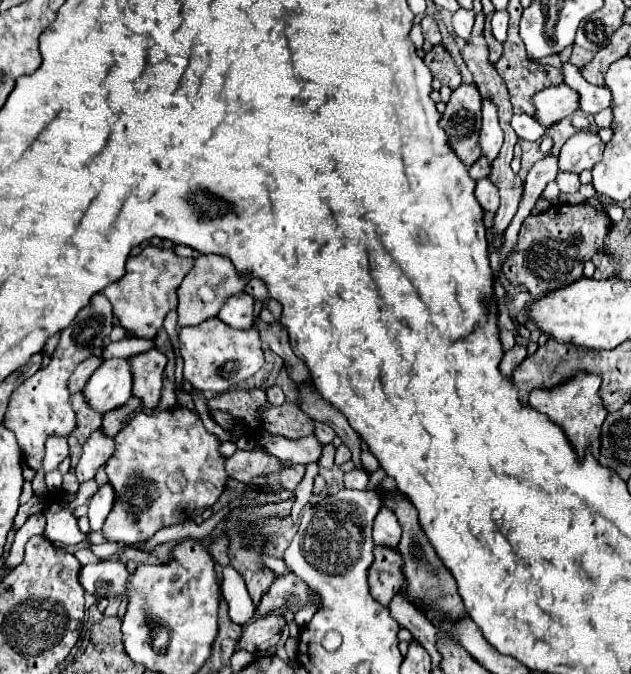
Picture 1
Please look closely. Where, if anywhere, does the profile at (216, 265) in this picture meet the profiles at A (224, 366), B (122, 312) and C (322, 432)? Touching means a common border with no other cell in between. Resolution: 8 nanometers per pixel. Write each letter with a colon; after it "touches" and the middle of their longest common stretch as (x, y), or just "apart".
A: touches (197, 324)
B: touches (180, 284)
C: apart

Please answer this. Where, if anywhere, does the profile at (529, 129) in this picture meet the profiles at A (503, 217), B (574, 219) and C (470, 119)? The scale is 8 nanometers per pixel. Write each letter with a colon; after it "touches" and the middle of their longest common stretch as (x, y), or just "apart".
A: touches (514, 131)
B: apart
C: apart

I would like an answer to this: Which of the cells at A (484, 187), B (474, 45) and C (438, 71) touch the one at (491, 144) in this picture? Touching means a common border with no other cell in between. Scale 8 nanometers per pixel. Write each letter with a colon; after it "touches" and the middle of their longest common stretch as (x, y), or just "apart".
A: apart
B: touches (495, 107)
C: apart

